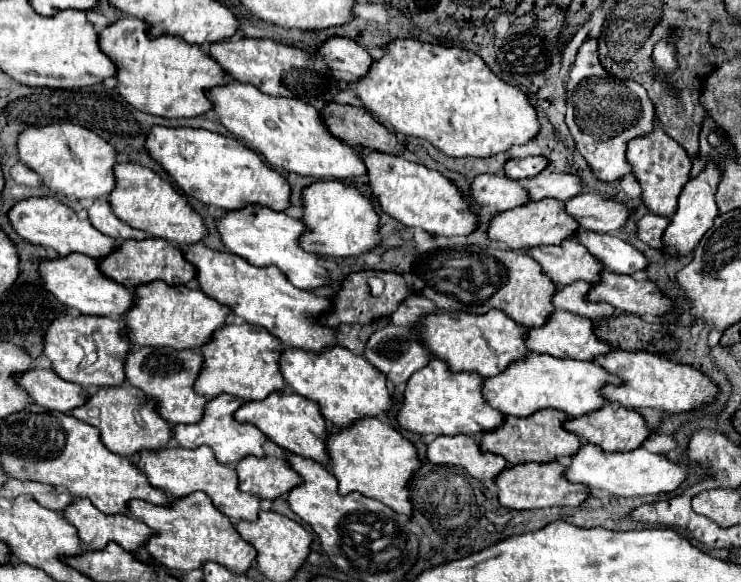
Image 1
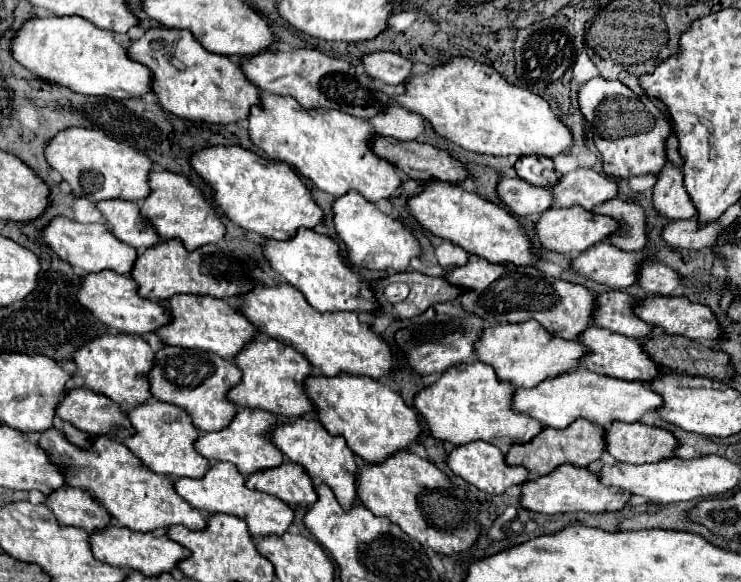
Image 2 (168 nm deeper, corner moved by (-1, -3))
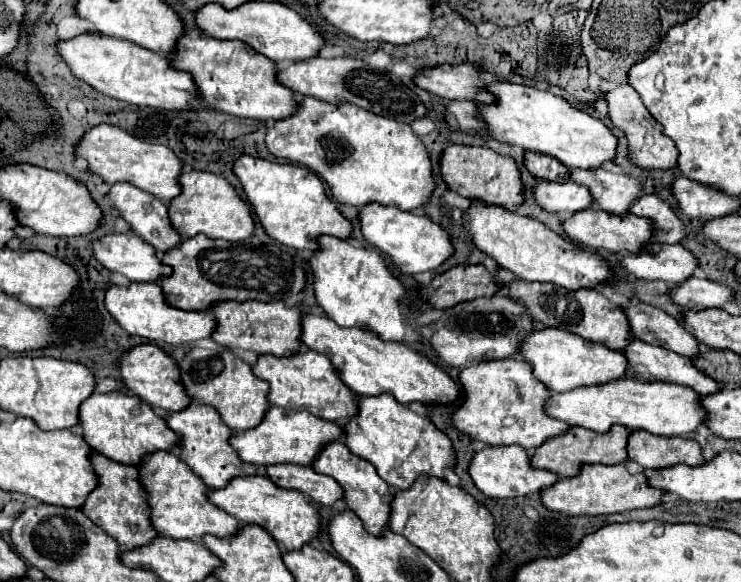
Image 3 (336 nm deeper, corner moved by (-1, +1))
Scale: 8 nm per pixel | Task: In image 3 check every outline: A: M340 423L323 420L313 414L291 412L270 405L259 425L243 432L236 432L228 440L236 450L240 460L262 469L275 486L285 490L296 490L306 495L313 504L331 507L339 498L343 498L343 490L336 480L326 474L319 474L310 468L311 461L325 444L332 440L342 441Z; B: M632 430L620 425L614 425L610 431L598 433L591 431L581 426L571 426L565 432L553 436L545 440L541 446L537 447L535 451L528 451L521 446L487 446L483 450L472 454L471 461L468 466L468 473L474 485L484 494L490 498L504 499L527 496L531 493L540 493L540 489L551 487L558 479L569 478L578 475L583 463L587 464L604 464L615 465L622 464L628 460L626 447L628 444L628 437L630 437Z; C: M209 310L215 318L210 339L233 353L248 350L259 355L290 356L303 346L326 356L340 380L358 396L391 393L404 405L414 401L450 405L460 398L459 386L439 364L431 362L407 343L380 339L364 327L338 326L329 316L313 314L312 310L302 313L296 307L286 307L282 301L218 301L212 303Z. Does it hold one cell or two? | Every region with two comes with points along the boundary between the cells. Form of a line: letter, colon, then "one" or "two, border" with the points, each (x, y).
A: two, border (309, 466), (284, 462), (266, 465), (261, 468)
B: two, border (531, 452), (529, 463), (533, 467), (548, 469), (558, 478)
C: two, border (302, 313), (299, 337), (301, 346)

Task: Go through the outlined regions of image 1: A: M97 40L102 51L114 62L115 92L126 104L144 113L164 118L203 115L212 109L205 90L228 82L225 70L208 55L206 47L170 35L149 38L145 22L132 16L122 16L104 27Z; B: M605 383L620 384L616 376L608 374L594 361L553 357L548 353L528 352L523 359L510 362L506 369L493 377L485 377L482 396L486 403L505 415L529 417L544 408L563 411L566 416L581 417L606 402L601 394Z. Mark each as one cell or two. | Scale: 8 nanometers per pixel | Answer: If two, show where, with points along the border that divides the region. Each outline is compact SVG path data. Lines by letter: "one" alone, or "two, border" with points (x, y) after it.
A: one
B: one

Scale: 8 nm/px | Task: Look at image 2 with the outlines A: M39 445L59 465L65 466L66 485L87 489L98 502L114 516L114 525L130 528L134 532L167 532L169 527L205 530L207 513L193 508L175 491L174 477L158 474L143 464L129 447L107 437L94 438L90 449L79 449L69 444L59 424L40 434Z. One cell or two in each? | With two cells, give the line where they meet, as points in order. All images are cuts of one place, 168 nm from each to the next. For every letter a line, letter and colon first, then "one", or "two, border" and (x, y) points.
A: one

